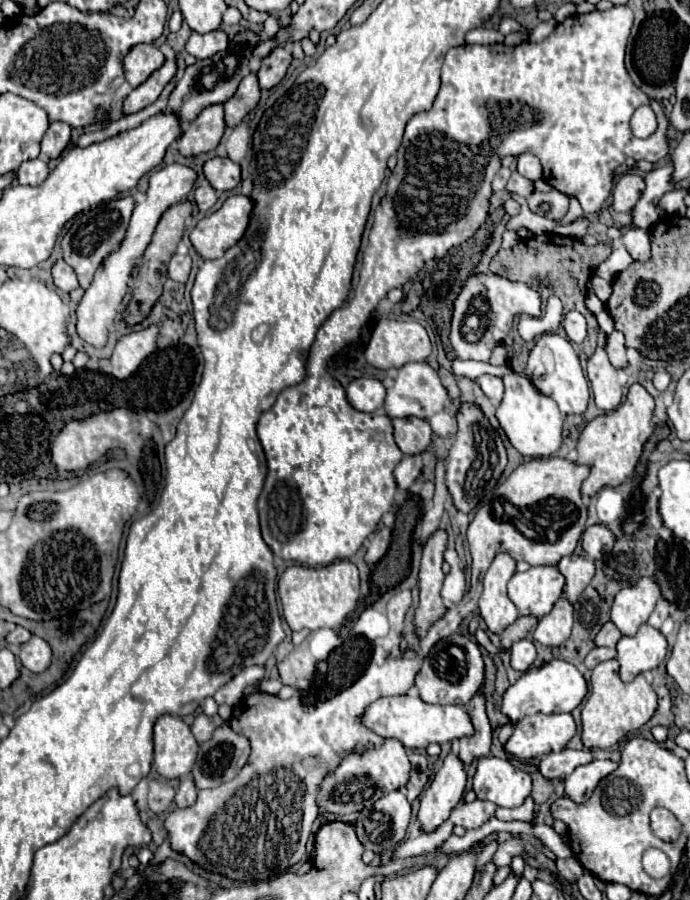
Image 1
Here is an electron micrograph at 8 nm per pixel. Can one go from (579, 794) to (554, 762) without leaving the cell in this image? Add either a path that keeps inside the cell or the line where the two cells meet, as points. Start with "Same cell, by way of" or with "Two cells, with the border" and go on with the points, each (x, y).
Two cells, with the border (564, 779), (576, 768), (594, 761), (596, 756)

